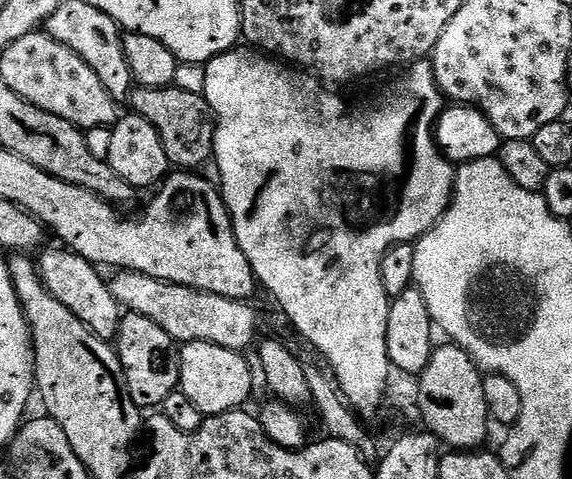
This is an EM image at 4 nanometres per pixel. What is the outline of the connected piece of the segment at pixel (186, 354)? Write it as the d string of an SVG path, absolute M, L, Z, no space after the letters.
M187 342L180 347L181 385L180 390L206 416L225 414L229 410L242 409L250 401L251 368L244 353L219 348L214 342Z

